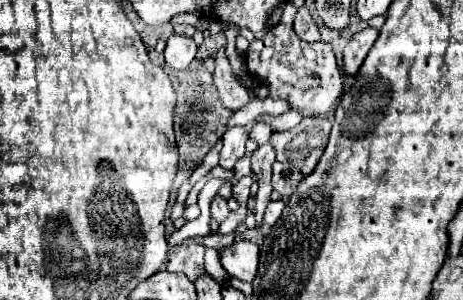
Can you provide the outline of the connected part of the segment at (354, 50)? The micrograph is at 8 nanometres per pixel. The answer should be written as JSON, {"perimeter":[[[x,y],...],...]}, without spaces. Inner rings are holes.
{"perimeter":[[[371,27],[353,35],[349,44],[345,46],[345,52],[343,52],[343,70],[345,70],[345,74],[349,74],[349,76],[357,74],[357,70],[361,68],[367,52],[371,50],[371,46],[377,40],[378,35],[379,32]]]}

